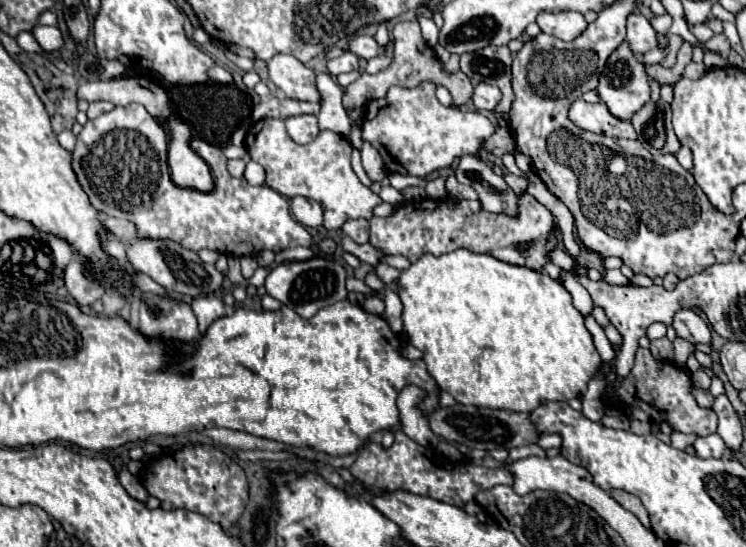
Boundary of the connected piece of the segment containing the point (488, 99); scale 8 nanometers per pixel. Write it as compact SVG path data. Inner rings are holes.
M478 83L474 87L474 93L472 93L472 103L476 109L480 111L492 111L496 107L496 103L500 101L502 93L498 87L492 87L492 85L486 85L486 83Z

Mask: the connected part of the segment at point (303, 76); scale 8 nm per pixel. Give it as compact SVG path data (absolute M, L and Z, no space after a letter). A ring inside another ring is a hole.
M276 55L268 61L268 73L272 83L286 93L290 99L300 101L320 101L320 91L316 87L316 71L300 63L290 55Z

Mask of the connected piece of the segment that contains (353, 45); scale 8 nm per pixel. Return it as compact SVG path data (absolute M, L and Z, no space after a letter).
M368 35L354 37L348 43L348 49L354 51L356 55L360 55L362 59L372 59L372 57L378 57L378 55L386 55L390 51L388 45L380 45L374 37L368 37Z

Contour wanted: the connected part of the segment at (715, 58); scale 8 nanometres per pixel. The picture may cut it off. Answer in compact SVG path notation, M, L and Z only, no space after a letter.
M708 52L704 55L704 64L707 69L727 67L730 65L726 58L714 52Z

